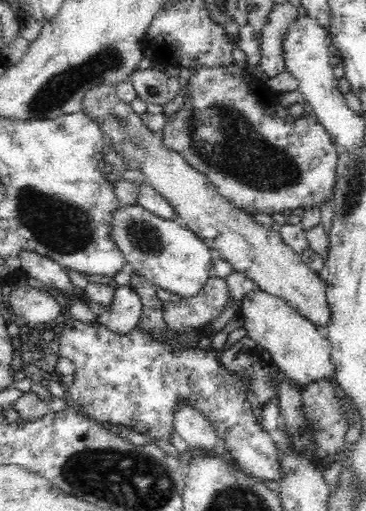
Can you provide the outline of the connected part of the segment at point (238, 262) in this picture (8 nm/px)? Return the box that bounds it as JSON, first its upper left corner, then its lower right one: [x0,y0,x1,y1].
[81,84,329,326]

